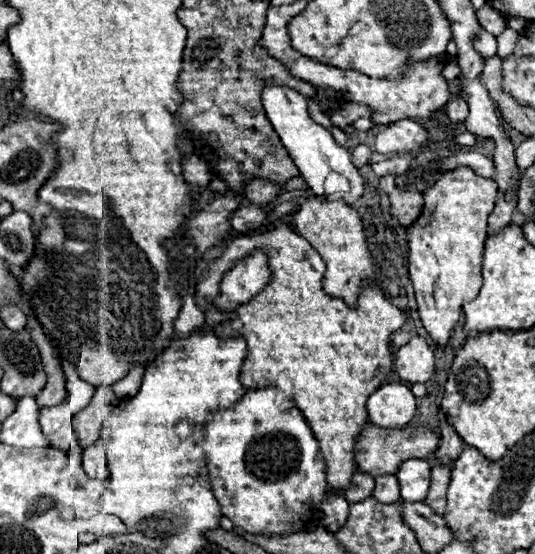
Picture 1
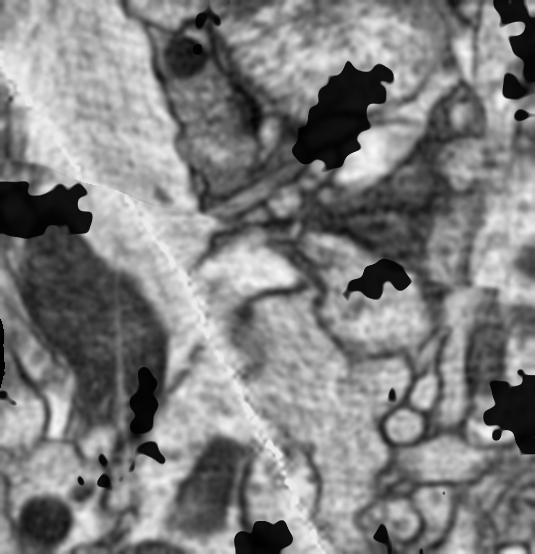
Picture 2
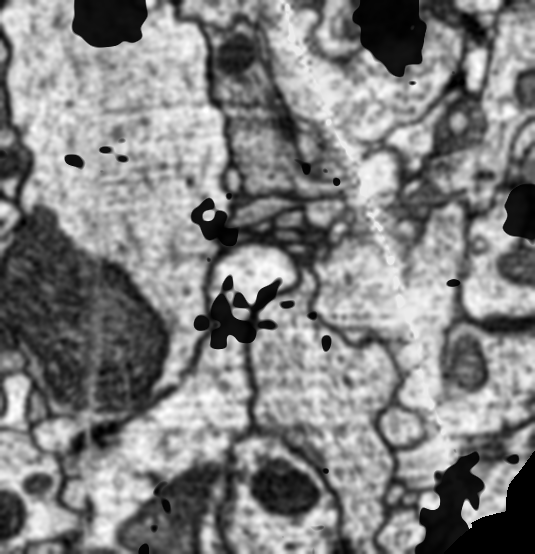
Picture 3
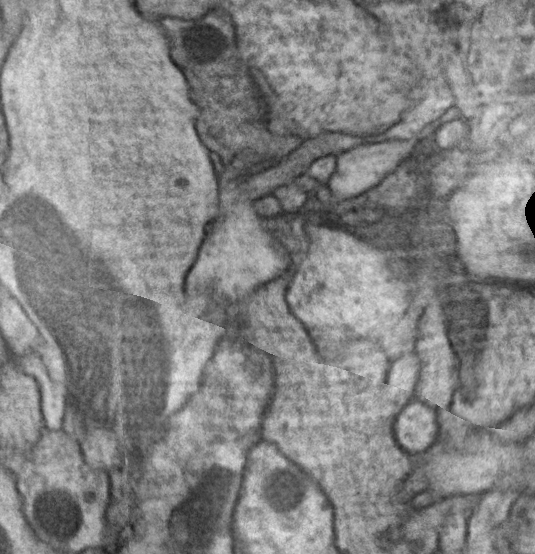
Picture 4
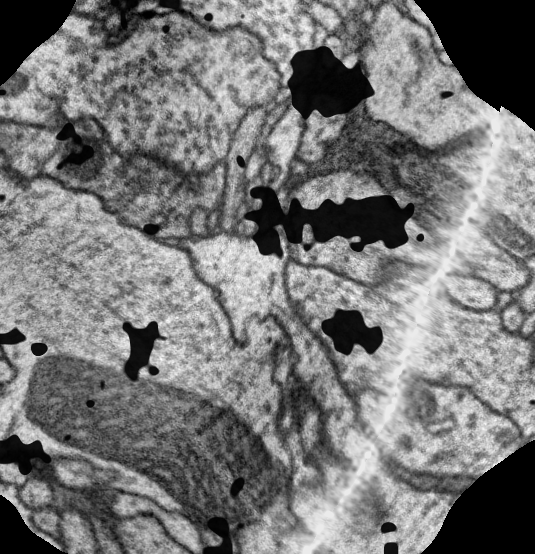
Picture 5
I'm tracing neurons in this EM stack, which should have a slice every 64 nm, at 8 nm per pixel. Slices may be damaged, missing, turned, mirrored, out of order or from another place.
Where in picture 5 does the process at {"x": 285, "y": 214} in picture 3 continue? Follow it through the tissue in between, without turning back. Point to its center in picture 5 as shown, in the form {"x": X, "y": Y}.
{"x": 248, "y": 225}

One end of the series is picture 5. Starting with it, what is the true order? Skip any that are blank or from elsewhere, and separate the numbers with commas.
5, 4, 2, 3, 1

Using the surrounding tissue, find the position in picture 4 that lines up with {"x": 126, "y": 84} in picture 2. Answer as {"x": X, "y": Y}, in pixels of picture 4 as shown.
{"x": 142, "y": 81}

